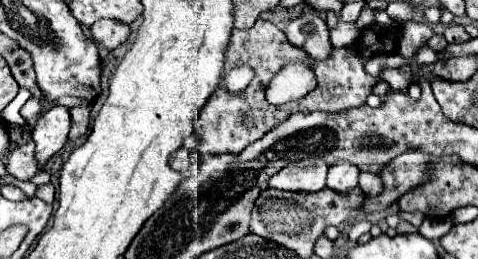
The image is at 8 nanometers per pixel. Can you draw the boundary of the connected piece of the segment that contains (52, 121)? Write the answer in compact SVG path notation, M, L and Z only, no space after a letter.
M53 105L51 111L47 111L37 127L33 129L33 141L35 141L35 155L39 159L39 165L45 165L49 157L53 157L65 143L69 135L69 123L71 123L71 111L63 105Z

